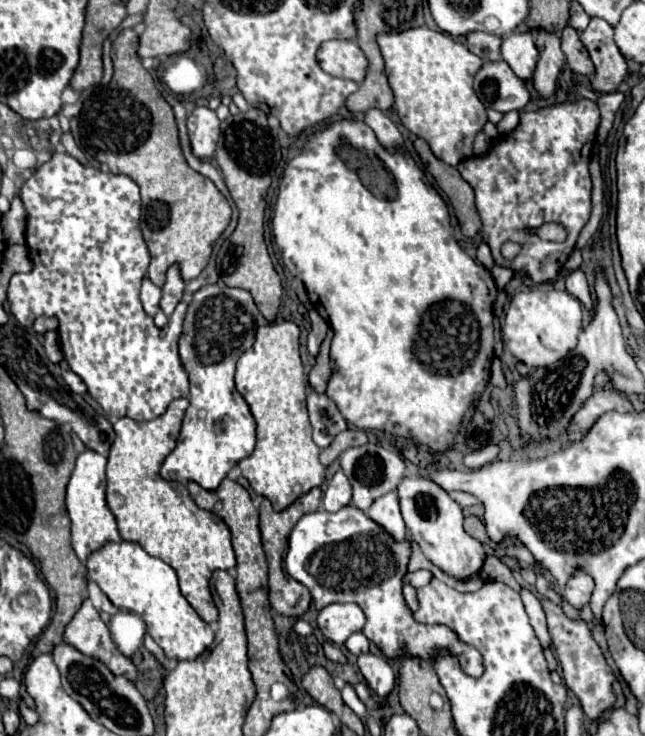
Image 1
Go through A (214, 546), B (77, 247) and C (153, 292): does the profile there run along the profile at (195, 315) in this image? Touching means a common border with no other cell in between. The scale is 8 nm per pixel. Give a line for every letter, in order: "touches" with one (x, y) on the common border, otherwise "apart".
A: touches (173, 448)
B: touches (178, 350)
C: apart

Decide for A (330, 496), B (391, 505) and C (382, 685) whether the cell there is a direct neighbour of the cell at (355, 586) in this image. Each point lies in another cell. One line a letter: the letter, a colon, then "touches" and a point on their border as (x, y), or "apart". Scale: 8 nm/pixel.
A: touches (334, 511)
B: touches (384, 531)
C: touches (381, 652)

